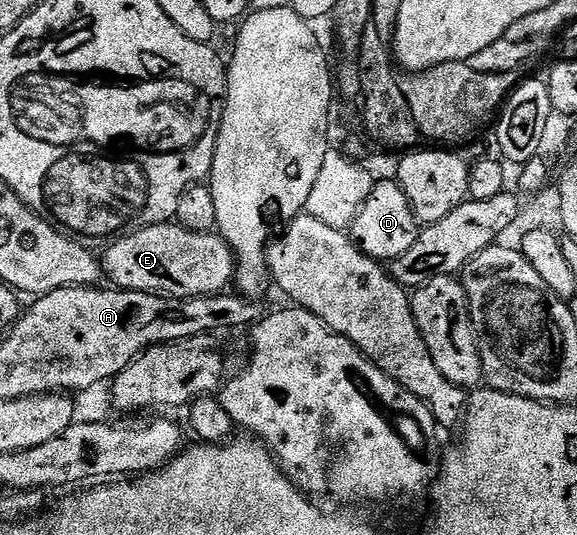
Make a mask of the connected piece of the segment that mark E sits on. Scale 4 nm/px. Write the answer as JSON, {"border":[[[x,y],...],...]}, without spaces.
{"border":[[[177,222],[139,227],[115,239],[110,246],[106,260],[104,256],[105,275],[108,280],[110,276],[111,285],[127,292],[150,292],[153,296],[175,296],[181,300],[216,296],[225,293],[236,276],[234,251],[221,236],[190,232]]]}

